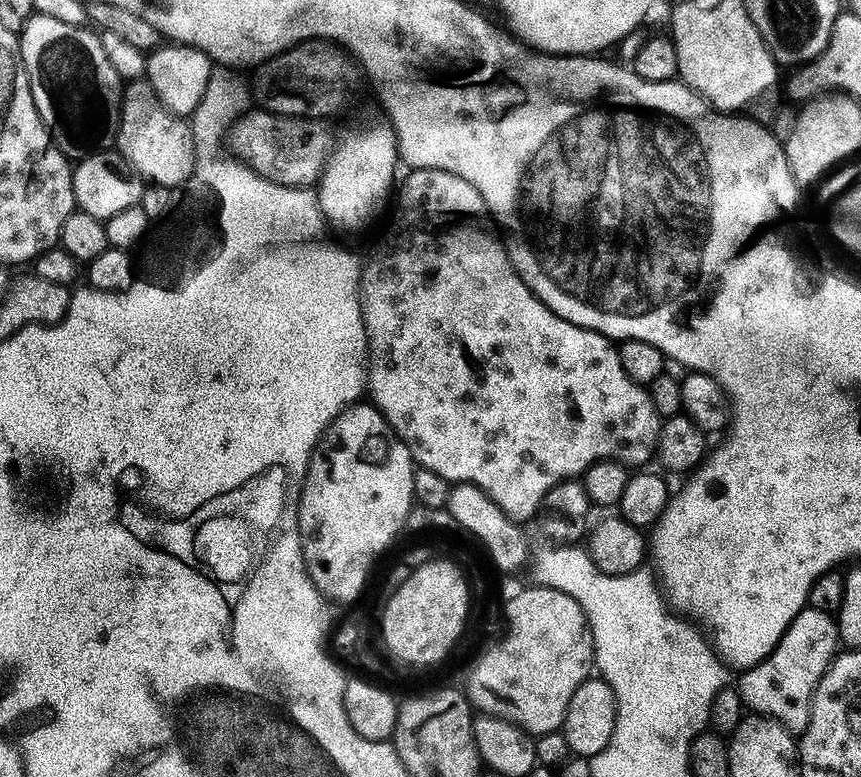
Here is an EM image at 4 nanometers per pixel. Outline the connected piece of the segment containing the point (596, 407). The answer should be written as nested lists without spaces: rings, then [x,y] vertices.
[[[414,168],[407,174],[409,176],[405,178],[404,185],[400,188],[400,193],[398,193],[398,188],[394,196],[396,209],[392,212],[392,221],[388,224],[388,233],[381,238],[380,245],[373,250],[372,260],[365,259],[363,261],[360,274],[360,309],[362,310],[364,329],[366,330],[366,338],[368,339],[367,395],[369,397],[372,395],[372,397],[370,397],[372,407],[377,408],[377,410],[384,415],[388,425],[396,431],[396,436],[410,450],[413,461],[415,461],[419,467],[425,468],[426,470],[434,470],[434,474],[442,474],[442,478],[446,478],[452,484],[473,484],[474,486],[478,486],[511,520],[517,522],[525,522],[524,520],[530,519],[531,516],[533,519],[540,511],[542,498],[546,498],[546,494],[551,488],[558,486],[563,480],[575,480],[583,477],[586,469],[597,464],[599,460],[615,460],[617,464],[625,466],[633,466],[632,464],[642,464],[638,466],[647,465],[644,463],[646,463],[648,459],[652,460],[656,451],[656,439],[659,436],[662,421],[659,414],[654,410],[654,402],[650,402],[650,394],[648,393],[647,387],[643,384],[634,383],[626,374],[626,370],[622,370],[622,358],[620,357],[619,347],[600,332],[566,322],[558,314],[550,311],[550,309],[538,299],[535,292],[528,289],[526,282],[516,273],[516,267],[512,265],[512,260],[508,256],[507,247],[503,239],[498,235],[493,221],[490,219],[486,202],[482,202],[482,194],[478,194],[478,190],[474,190],[474,186],[470,186],[470,182],[466,182],[466,178],[458,178],[458,174],[446,174],[446,170],[434,170],[433,168]]]

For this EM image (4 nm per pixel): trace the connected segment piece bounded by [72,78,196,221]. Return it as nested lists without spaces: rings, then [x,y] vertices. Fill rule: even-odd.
[[[144,78],[123,85],[114,148],[75,161],[72,169],[77,209],[86,214],[94,214],[94,218],[103,221],[114,218],[114,214],[121,210],[130,210],[130,206],[139,204],[145,182],[171,190],[187,185],[196,165],[196,143],[192,137],[191,123],[185,117],[175,116],[166,110],[166,106],[158,102],[154,90]]]

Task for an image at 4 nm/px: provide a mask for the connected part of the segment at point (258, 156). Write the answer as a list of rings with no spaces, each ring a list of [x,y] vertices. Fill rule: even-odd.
[[[249,110],[232,123],[232,127],[228,129],[226,136],[230,141],[231,155],[248,165],[253,172],[258,173],[262,178],[287,188],[311,189],[324,173],[324,164],[332,155],[334,147],[332,132],[324,124],[327,123],[323,119],[309,120],[307,116],[279,116],[273,112]]]

